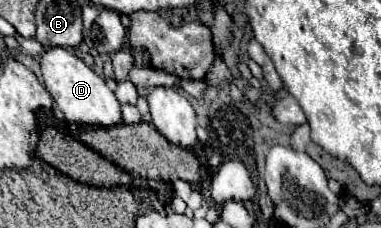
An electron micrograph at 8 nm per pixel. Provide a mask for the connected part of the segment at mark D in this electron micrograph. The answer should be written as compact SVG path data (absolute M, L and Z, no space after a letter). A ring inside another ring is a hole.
M49 48L41 56L41 74L43 84L57 102L59 110L63 110L65 120L71 124L89 124L89 126L103 126L111 128L117 122L123 122L121 118L121 104L115 98L115 94L109 90L105 80L97 76L79 56L73 52L67 52L65 48Z

